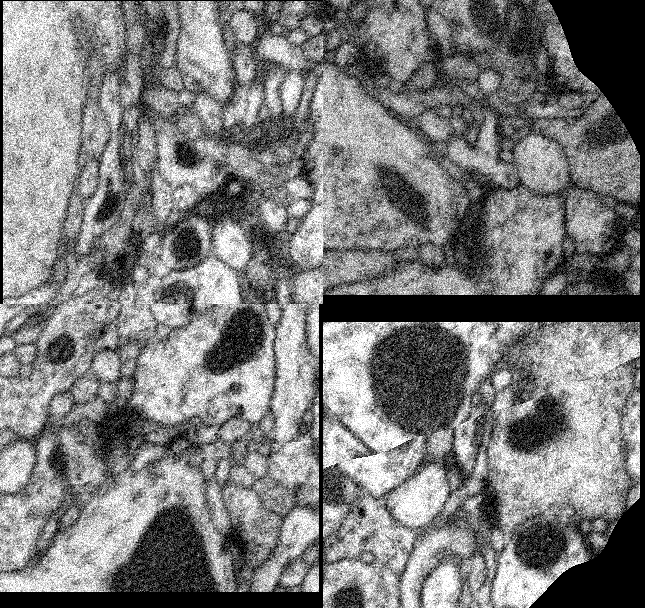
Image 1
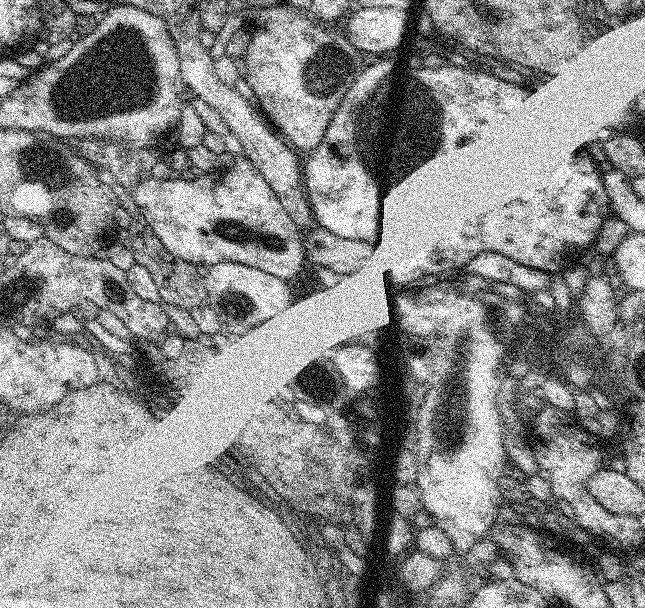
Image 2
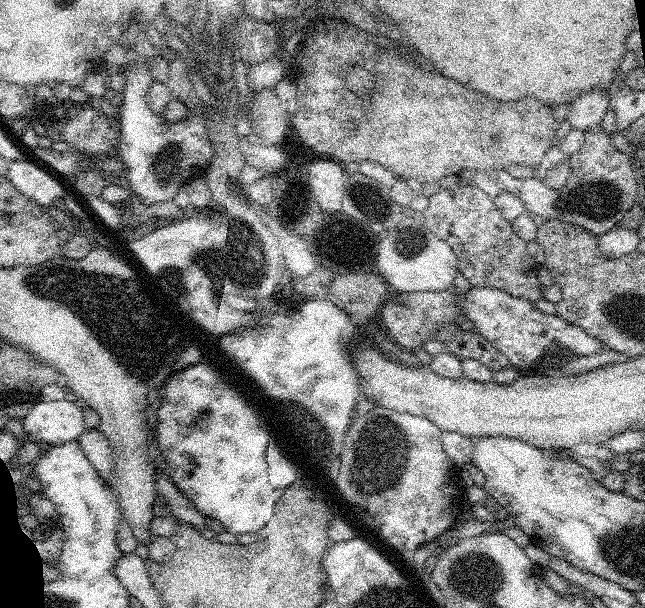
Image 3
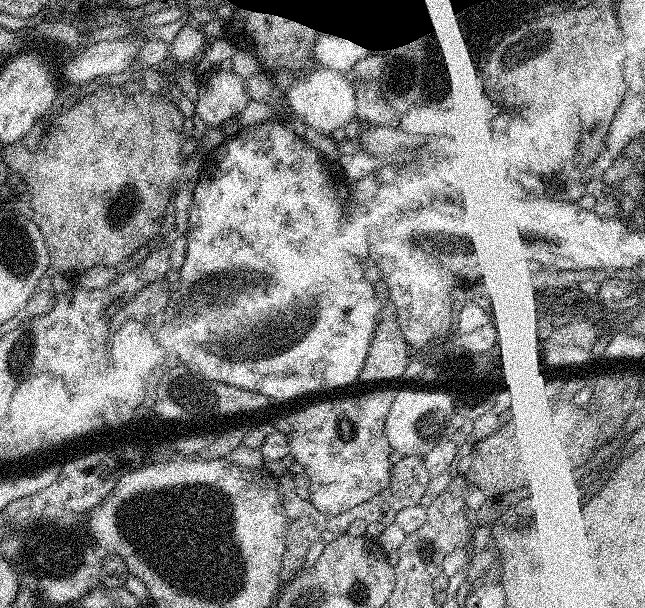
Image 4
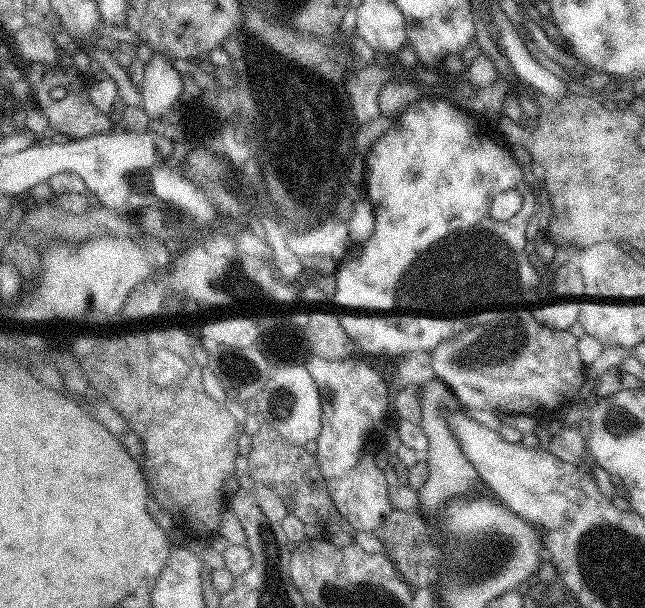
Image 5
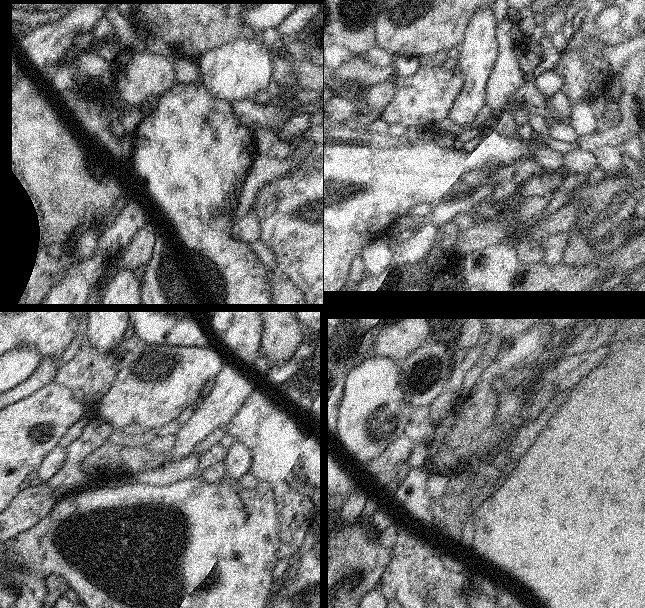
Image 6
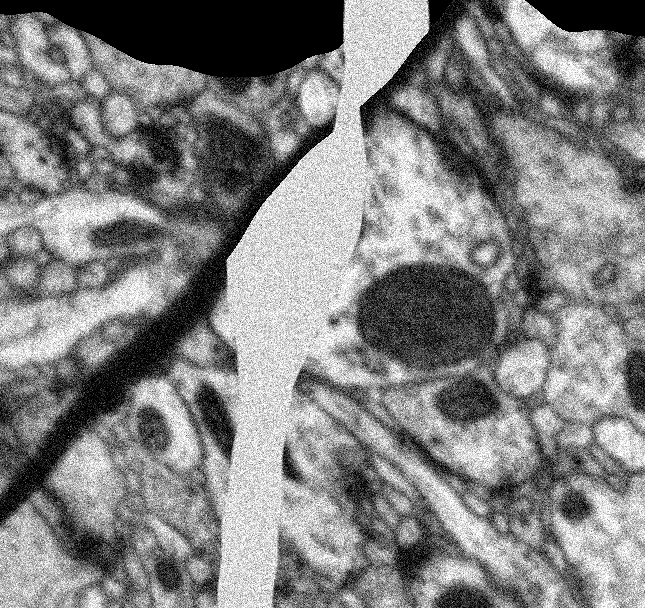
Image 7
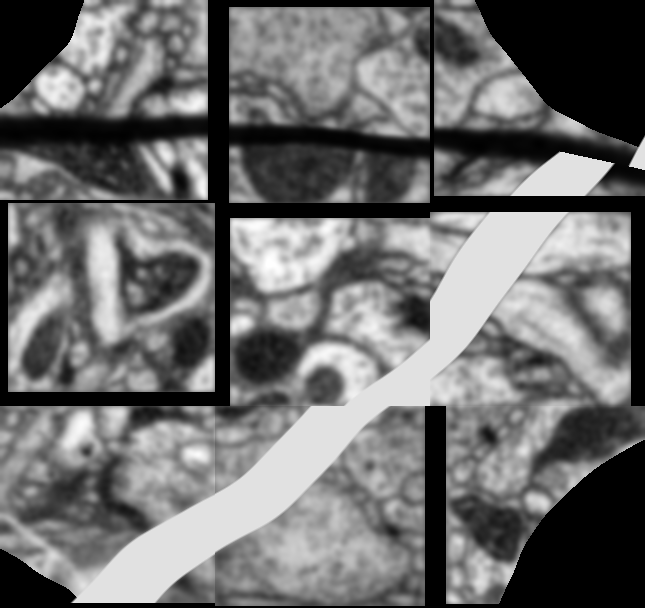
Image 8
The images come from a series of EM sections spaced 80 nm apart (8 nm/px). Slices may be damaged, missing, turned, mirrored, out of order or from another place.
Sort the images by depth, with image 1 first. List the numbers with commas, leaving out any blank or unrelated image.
1, 6, 4, 2, 7, 5, 8, 3

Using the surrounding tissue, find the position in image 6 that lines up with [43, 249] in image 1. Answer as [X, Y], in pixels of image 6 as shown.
[512, 495]

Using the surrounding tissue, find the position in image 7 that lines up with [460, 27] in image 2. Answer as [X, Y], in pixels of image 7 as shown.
[555, 259]

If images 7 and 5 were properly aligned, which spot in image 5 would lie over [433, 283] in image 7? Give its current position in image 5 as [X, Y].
[460, 250]

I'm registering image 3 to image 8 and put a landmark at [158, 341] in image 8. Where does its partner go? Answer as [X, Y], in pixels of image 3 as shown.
[264, 196]

